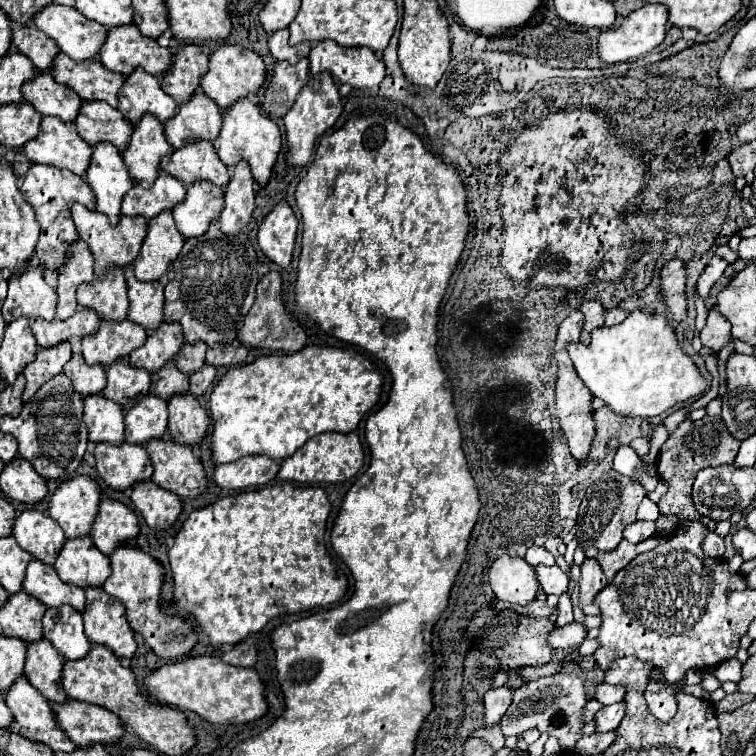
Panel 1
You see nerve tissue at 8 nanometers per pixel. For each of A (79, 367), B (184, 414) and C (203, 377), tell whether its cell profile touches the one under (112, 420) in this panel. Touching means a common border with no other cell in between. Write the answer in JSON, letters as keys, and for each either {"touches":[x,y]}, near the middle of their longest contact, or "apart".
{"A":{"touches":[92,394]},"B":"apart","C":"apart"}

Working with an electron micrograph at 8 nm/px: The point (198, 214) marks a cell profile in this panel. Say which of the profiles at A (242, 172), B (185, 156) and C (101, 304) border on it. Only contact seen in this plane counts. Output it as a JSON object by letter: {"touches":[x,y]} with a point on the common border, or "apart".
{"A":{"touches":[223,207]},"B":{"touches":[206,181]},"C":"apart"}

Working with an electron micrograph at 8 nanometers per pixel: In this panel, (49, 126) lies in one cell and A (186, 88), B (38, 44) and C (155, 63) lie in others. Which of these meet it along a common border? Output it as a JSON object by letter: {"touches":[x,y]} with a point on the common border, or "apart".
{"A":"apart","B":"apart","C":"apart"}

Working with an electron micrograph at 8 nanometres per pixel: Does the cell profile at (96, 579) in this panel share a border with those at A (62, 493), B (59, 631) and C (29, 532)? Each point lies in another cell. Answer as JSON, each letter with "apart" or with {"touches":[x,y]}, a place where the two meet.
{"A":{"touches":[78,537]},"B":"apart","C":{"touches":[59,552]}}

